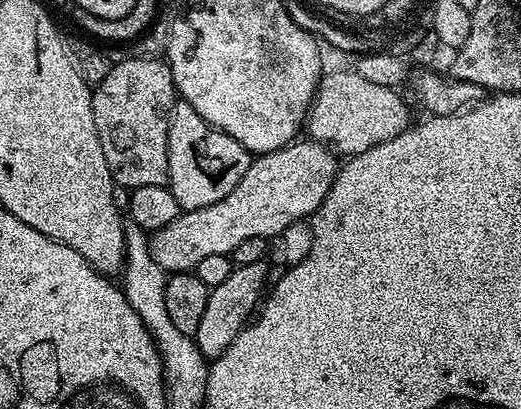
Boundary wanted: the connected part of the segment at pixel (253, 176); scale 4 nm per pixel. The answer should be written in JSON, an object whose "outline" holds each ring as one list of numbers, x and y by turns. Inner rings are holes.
{"outline":[[310,138,289,143,276,152,256,155,241,182,221,202,180,211,169,226,157,230,149,240,153,258,168,274,190,272,209,254,231,254,247,238,278,237,291,223,314,217,335,180,335,160,336,153,326,144]]}

